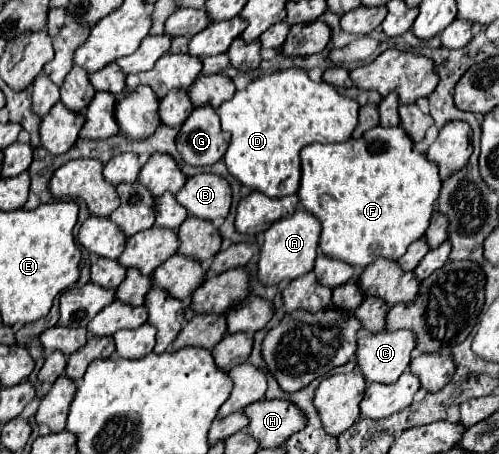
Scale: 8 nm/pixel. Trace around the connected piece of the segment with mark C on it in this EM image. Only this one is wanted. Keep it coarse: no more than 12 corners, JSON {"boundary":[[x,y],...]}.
{"boundary":[[408,329],[362,333],[356,369],[366,383],[394,383],[414,345]]}

